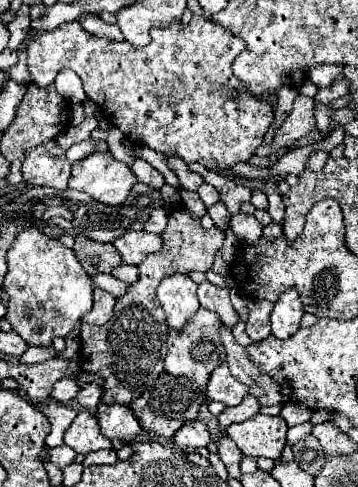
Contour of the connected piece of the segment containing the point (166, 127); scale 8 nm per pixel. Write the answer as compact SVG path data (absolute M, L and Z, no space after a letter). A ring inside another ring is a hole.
M193 16L189 24L179 20L171 26L155 26L151 38L151 44L137 48L129 42L93 36L81 22L67 22L37 36L27 46L27 66L33 84L41 88L53 84L59 70L73 70L83 80L85 94L93 98L101 118L119 128L133 144L149 146L167 156L175 154L187 164L199 162L209 170L227 170L237 162L247 162L263 144L263 136L273 122L273 110L269 102L253 98L231 72L231 62L245 50L245 42L203 16Z

